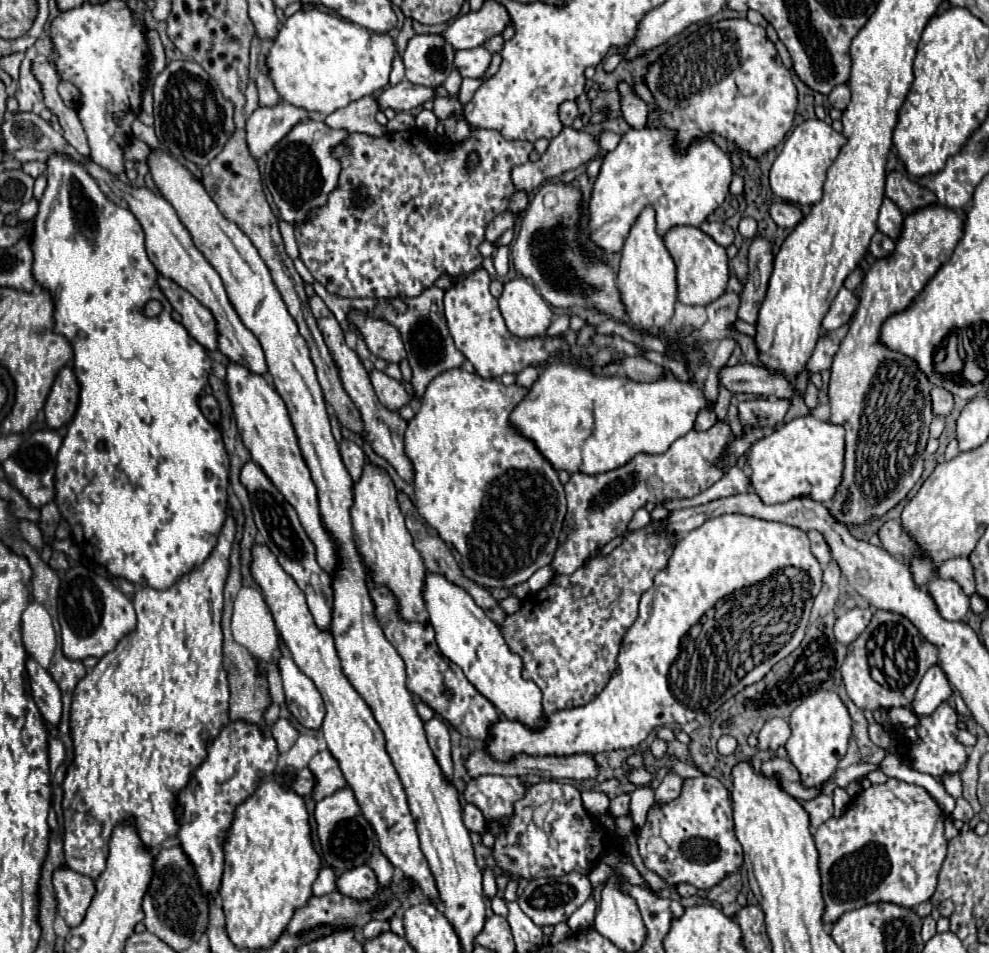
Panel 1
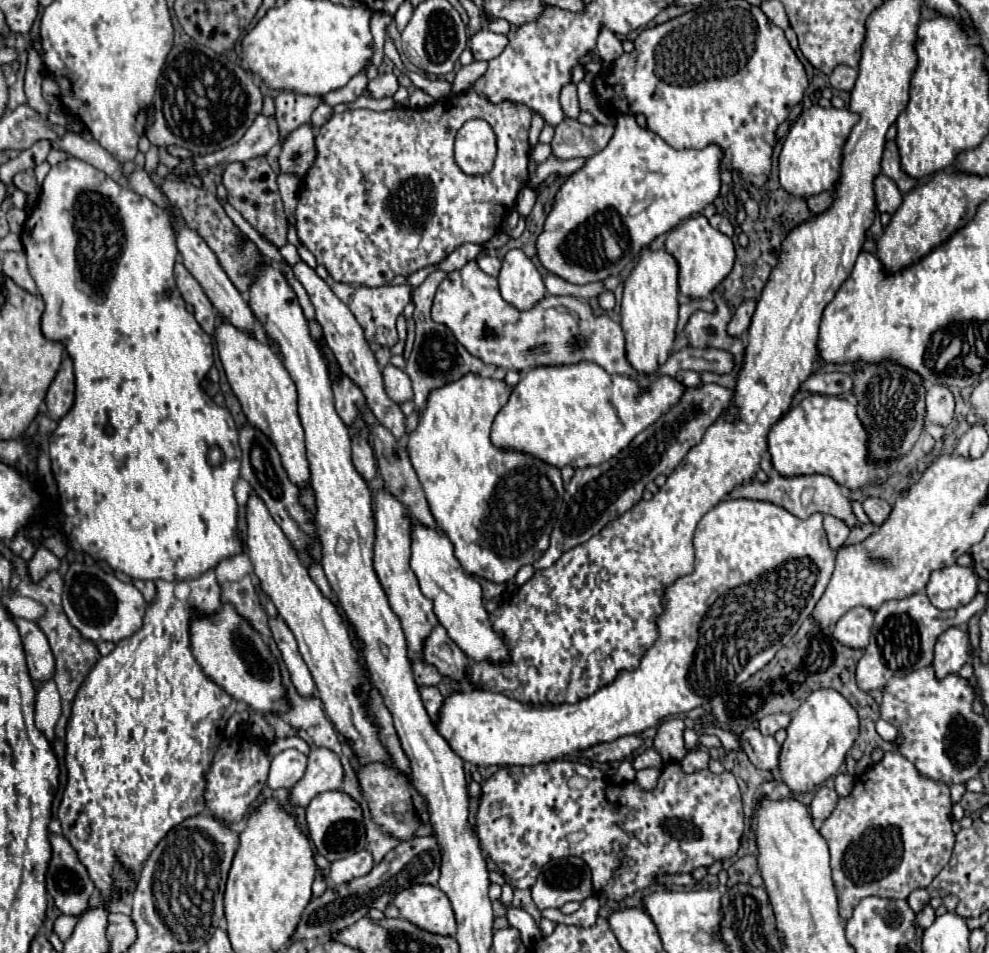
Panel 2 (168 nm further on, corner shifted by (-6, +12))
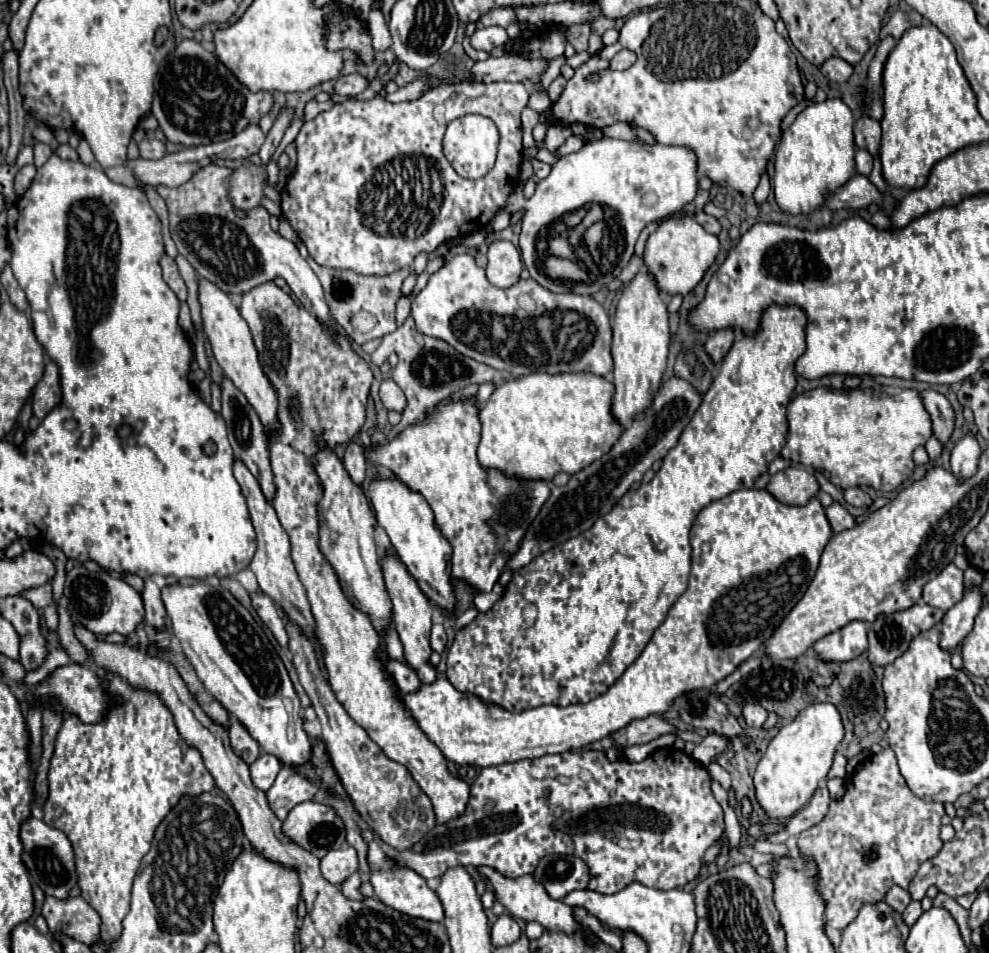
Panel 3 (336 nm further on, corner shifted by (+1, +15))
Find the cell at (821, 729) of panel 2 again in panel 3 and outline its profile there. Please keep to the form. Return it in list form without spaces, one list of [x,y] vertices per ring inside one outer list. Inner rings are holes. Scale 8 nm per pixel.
[[[812,703],[802,709],[792,723],[786,723],[770,741],[766,755],[754,773],[756,799],[768,817],[792,817],[814,795],[818,783],[826,779],[836,747],[844,739],[840,711],[832,703]]]

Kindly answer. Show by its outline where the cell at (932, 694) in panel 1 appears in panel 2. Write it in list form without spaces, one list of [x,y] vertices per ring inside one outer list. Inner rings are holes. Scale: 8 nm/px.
[[[959,626],[947,628],[935,644],[935,660],[933,668],[939,678],[947,674],[955,674],[969,660],[969,634]]]

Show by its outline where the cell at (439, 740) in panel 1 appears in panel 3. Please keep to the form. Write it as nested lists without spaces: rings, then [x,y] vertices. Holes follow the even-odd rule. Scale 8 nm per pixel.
[[[390,659],[388,669],[390,669],[392,677],[396,679],[396,685],[398,685],[398,689],[402,691],[402,695],[416,693],[416,691],[420,689],[420,685],[422,685],[422,683],[420,683],[420,679],[418,679],[416,671],[414,671],[414,669],[410,669],[408,665],[402,665],[402,663],[398,663],[398,661]]]

